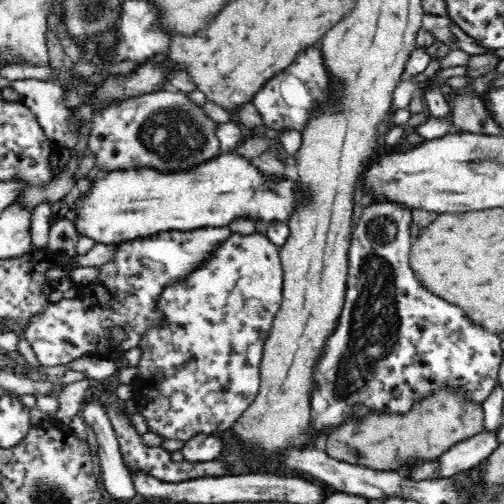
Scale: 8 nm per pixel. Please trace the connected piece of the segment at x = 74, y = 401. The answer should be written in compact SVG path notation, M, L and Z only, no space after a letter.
M89 379L70 382L63 385L56 391L56 408L52 411L52 417L69 427L71 417L76 415L78 405L83 400L86 389L89 386Z

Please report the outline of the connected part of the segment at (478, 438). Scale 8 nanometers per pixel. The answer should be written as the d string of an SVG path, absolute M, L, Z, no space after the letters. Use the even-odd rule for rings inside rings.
M482 432L469 440L460 442L444 452L438 460L436 479L445 479L462 470L473 468L475 464L486 461L486 458L498 447L497 432L487 434Z

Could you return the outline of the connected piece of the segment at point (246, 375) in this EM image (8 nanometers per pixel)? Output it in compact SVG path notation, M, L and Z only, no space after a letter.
M259 231L250 234L242 234L231 232L216 247L203 263L199 264L194 270L188 272L178 280L172 281L157 296L155 302L155 310L161 314L161 323L152 323L138 341L137 347L140 349L140 357L138 358L137 377L131 385L130 400L135 402L137 413L144 418L148 431L164 441L177 440L183 443L193 440L197 435L208 435L223 433L230 429L235 420L252 404L259 391L260 377L259 366L262 358L264 343L268 338L268 333L272 328L276 313L279 311L281 303L282 279L283 272L281 260L279 257L279 247L276 246L268 237Z

